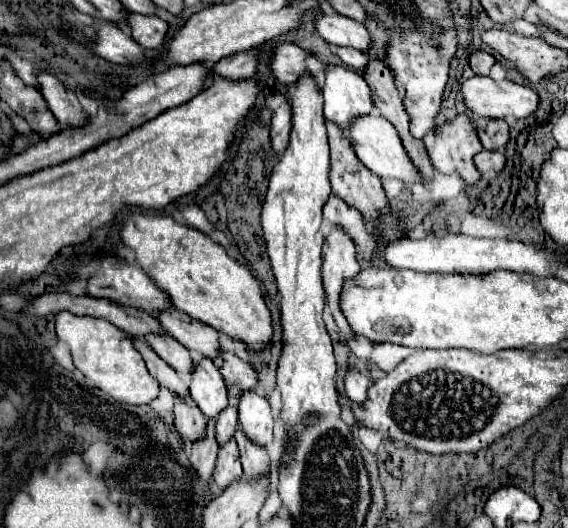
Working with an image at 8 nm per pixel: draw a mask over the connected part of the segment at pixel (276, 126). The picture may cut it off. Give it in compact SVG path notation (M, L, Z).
M284 101L278 111L272 113L270 123L270 141L272 141L272 153L280 155L288 147L288 133L290 133L290 105Z

